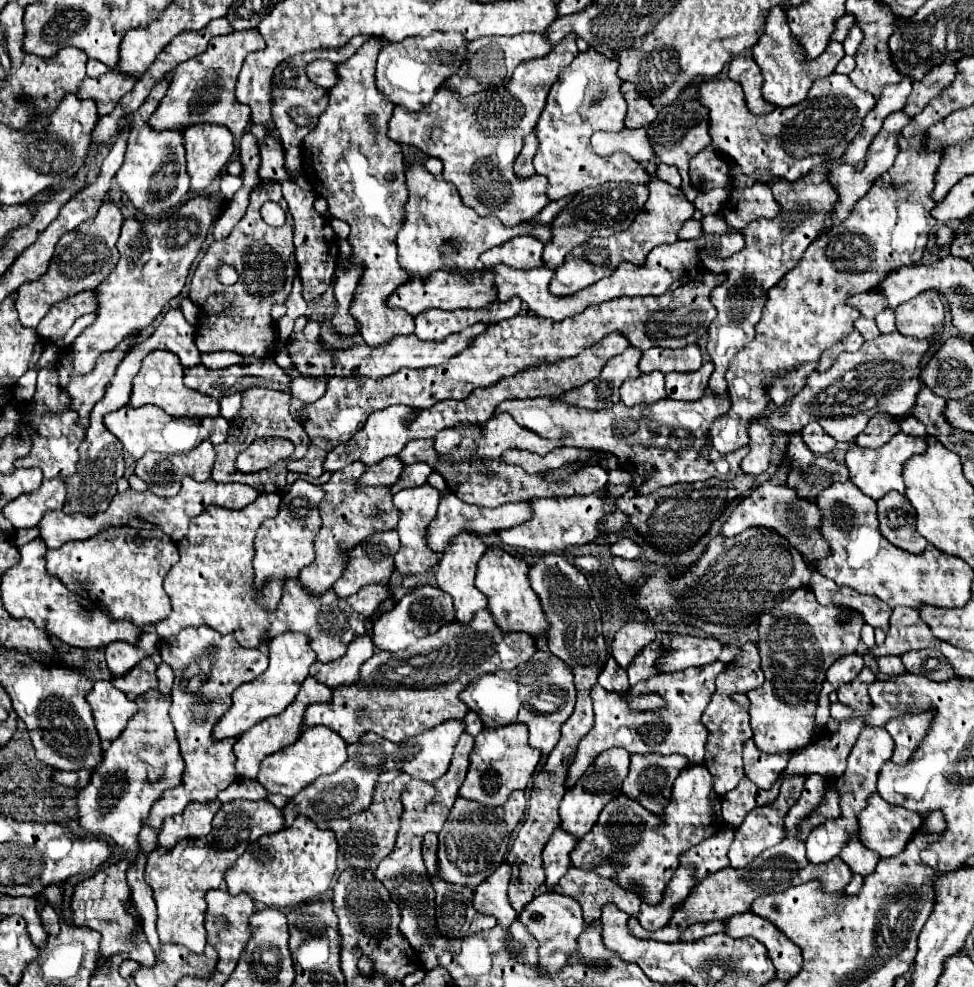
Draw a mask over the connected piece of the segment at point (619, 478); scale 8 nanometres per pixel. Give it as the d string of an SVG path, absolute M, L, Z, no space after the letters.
M618 468L608 473L608 483L632 485L632 476L626 470L623 470L623 468Z

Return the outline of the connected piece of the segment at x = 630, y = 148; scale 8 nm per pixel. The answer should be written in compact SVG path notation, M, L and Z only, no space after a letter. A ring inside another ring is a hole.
M623 128L621 132L595 132L591 136L593 152L609 156L613 152L627 152L637 162L655 160L653 144L649 142L647 128Z

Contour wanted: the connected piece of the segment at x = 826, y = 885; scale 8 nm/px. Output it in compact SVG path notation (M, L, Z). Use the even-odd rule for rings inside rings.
M821 774L807 776L799 800L789 808L789 812L785 816L785 838L777 846L773 846L773 848L765 850L763 854L759 854L747 868L735 870L735 868L727 866L727 868L721 868L715 874L707 876L699 884L695 884L689 898L683 902L681 916L689 918L691 924L695 924L695 922L711 922L711 920L727 920L727 918L731 918L735 914L749 912L753 900L763 896L763 894L783 892L789 886L805 884L805 882L811 882L811 880L819 880L821 890L825 890L825 892L845 890L845 886L849 884L849 880L853 876L849 866L841 858L833 858L833 860L829 860L825 864L809 862L807 856L805 856L805 842L799 838L799 824L803 820L809 820L809 814L813 814L813 810L817 810L817 806L823 802L825 786L827 786L825 776L821 776Z

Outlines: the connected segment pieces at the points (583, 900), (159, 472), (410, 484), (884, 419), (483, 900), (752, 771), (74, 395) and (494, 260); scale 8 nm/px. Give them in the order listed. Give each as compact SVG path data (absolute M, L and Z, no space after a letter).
M569 868L569 872L553 890L557 894L575 898L583 908L583 918L587 924L600 918L605 904L615 904L625 912L625 890L621 890L621 886L611 886L609 878L601 878L595 872Z
M203 440L195 450L187 452L187 454L157 454L157 452L149 452L145 454L141 460L137 460L137 468L135 474L149 484L149 490L157 496L175 496L181 488L181 480L183 476L191 476L197 482L205 482L211 478L211 470L213 470L213 462L215 462L215 448L211 444L211 440Z
M417 462L417 464L407 466L407 468L403 470L401 478L391 486L393 494L399 492L399 490L403 490L403 488L417 488L417 486L425 484L425 482L427 482L427 476L429 476L431 472L433 472L433 468L431 468L429 464L425 464L425 462Z
M879 412L867 422L865 430L857 438L853 438L853 442L861 448L879 448L885 442L889 442L889 438L895 436L897 432L899 420L887 412Z
M503 862L485 882L481 882L473 890L473 906L475 906L475 910L481 912L481 914L495 916L497 924L503 926L503 928L509 928L517 918L517 912L513 910L513 906L507 900L509 878L511 878L509 864Z
M751 740L745 744L745 776L763 790L769 790L769 786L777 780L777 774L781 774L781 770L787 766L787 760L789 758L781 758L779 754L761 754Z
M127 338L125 344L117 346L117 350L103 354L97 360L97 366L93 368L93 372L85 374L85 376L77 376L77 378L69 378L69 360L65 356L61 356L55 364L57 372L59 372L59 384L61 388L65 388L71 396L73 404L97 404L103 394L105 394L105 386L109 384L111 376L115 374L117 364L121 362L123 354L129 350L129 346L133 344L133 338Z
M517 236L509 242L503 242L479 256L481 266L493 268L497 264L509 268L537 268L543 266L541 262L541 240L535 236Z

